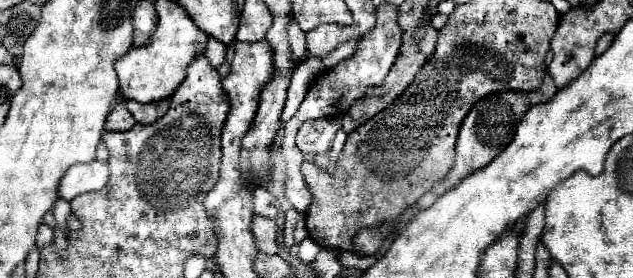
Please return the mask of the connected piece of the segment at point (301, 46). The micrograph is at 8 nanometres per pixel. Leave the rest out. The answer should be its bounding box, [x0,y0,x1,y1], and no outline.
[286,17,306,61]

